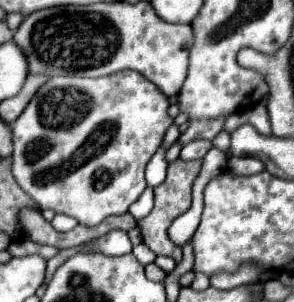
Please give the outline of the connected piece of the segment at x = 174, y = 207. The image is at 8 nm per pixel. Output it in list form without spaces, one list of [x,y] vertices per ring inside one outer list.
[[[176,159],[174,163],[168,165],[168,175],[166,175],[166,181],[158,187],[154,187],[154,209],[152,213],[140,221],[140,229],[142,229],[142,237],[144,237],[144,245],[150,247],[156,255],[166,255],[166,257],[172,257],[176,263],[182,259],[182,249],[176,247],[166,231],[170,227],[170,223],[182,215],[184,211],[190,209],[190,203],[192,203],[192,181],[194,177],[198,175],[200,171],[200,161],[182,161],[182,159]]]

